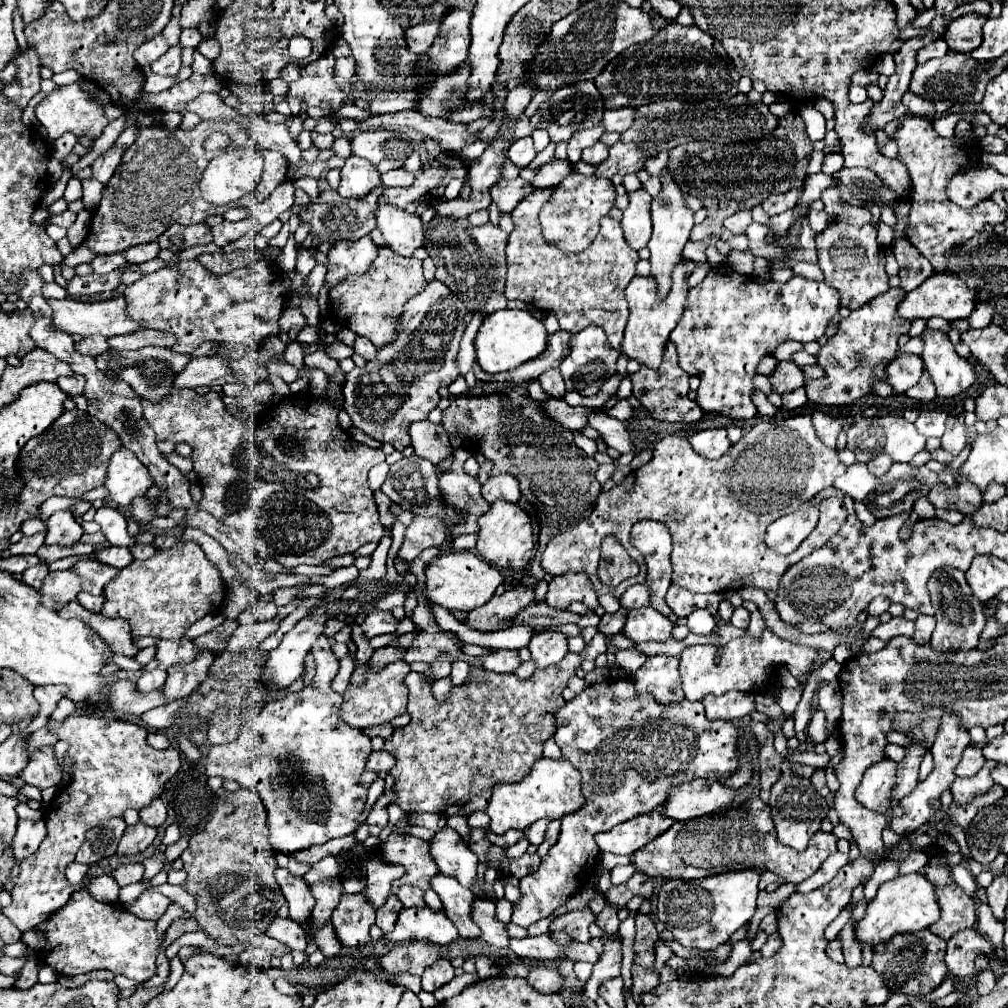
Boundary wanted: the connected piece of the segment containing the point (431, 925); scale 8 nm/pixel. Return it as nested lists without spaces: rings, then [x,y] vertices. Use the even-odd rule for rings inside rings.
[[[430,907],[402,909],[394,931],[384,935],[384,939],[390,941],[392,945],[410,943],[418,939],[432,941],[436,945],[448,945],[456,937],[458,937],[458,929],[454,927],[454,923],[450,923],[446,913],[442,909],[432,911]]]

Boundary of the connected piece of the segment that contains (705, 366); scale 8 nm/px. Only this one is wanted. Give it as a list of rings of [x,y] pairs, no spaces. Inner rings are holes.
[[[716,267],[712,269],[706,279],[688,291],[686,299],[686,311],[682,319],[678,321],[676,329],[670,335],[670,341],[674,341],[678,355],[680,355],[680,367],[688,371],[690,375],[700,377],[700,387],[696,391],[696,403],[704,413],[720,413],[730,419],[750,419],[756,415],[756,407],[752,405],[752,379],[756,375],[756,365],[764,355],[770,355],[776,351],[776,347],[782,341],[794,339],[800,343],[816,341],[824,335],[830,319],[840,309],[840,295],[832,287],[828,287],[824,281],[810,281],[800,275],[794,275],[786,283],[756,283],[750,277],[744,277],[732,269]]]

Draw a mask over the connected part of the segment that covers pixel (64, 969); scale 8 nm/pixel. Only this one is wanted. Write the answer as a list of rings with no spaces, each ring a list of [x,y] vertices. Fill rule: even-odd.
[[[84,887],[74,891],[70,901],[66,903],[66,907],[62,907],[62,911],[56,911],[54,915],[50,915],[50,919],[40,923],[36,929],[46,935],[46,945],[38,951],[38,959],[44,965],[52,967],[58,975],[74,977],[74,975],[88,973],[94,969],[108,969],[114,975],[124,975],[128,979],[134,979],[136,983],[144,983],[156,973],[154,961],[156,961],[156,955],[160,951],[160,943],[162,943],[162,937],[156,931],[156,923],[144,921],[144,919],[132,915],[120,903],[116,903],[116,905],[114,903],[100,903]]]

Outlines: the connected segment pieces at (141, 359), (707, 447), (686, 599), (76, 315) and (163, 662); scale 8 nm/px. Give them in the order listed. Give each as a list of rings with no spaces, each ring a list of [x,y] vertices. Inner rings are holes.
[[[142,347],[138,351],[108,351],[96,357],[98,369],[104,371],[108,377],[114,379],[122,379],[126,381],[130,387],[136,387],[134,391],[138,393],[138,397],[150,399],[150,401],[160,401],[162,397],[166,397],[168,393],[172,393],[172,379],[176,373],[180,373],[186,363],[190,361],[190,355],[178,355],[170,349],[164,347]]]
[[[702,429],[688,437],[692,449],[708,459],[718,459],[730,449],[726,429]]]
[[[670,585],[668,593],[666,593],[666,603],[676,617],[688,617],[696,609],[706,609],[712,615],[716,615],[720,599],[722,597],[718,593],[700,595],[700,593],[692,593],[680,585]]]
[[[122,295],[106,299],[106,301],[74,301],[72,297],[66,299],[46,299],[52,307],[52,315],[54,315],[54,327],[58,327],[58,331],[66,331],[70,335],[80,335],[80,337],[90,337],[90,335],[126,335],[130,331],[138,331],[140,325],[136,321],[130,321],[126,315],[126,301]]]
[[[176,639],[176,641],[158,641],[158,667],[160,669],[170,669],[174,667],[174,663],[186,663],[186,659],[194,659],[194,651],[196,645],[188,639]],[[190,655],[190,657],[188,657]]]

